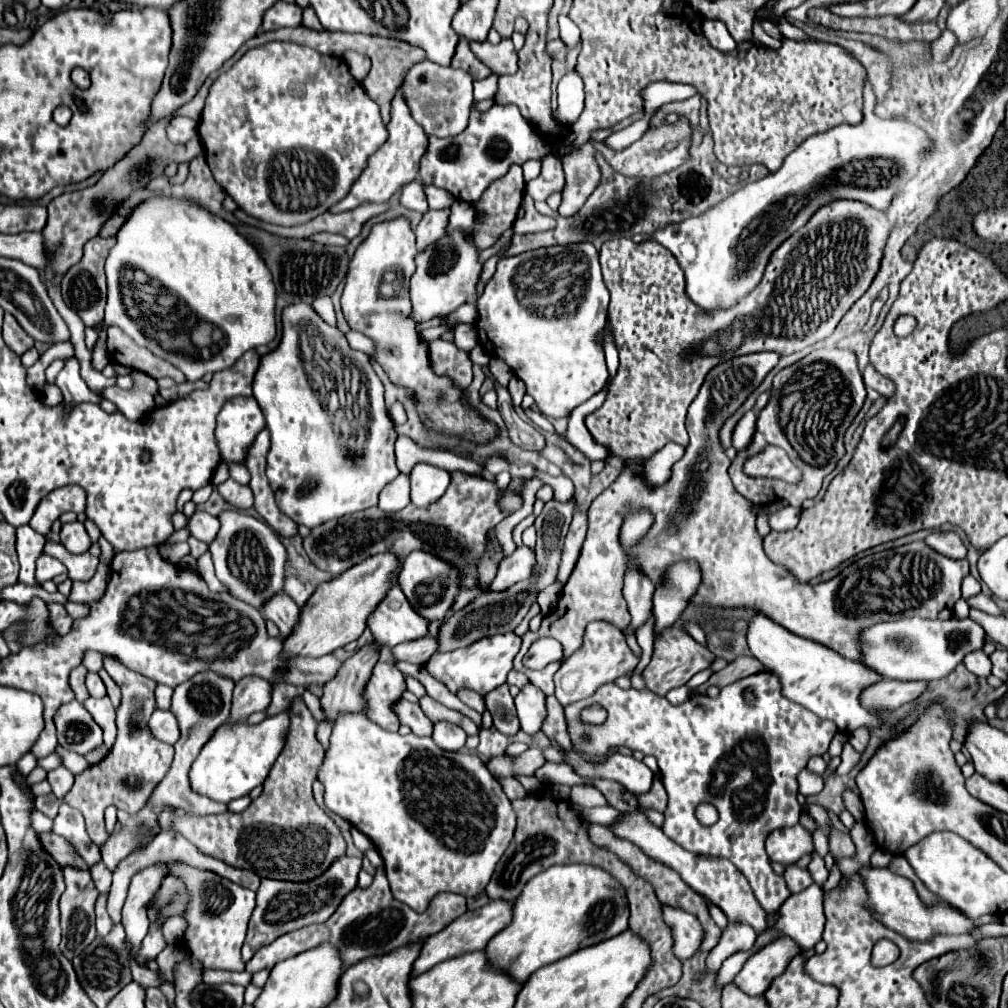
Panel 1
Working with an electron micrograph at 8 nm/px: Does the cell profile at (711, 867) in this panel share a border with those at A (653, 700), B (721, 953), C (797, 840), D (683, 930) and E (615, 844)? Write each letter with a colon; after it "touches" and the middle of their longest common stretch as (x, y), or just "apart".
A: touches (721, 858)
B: touches (745, 924)
C: apart
D: apart
E: touches (661, 862)

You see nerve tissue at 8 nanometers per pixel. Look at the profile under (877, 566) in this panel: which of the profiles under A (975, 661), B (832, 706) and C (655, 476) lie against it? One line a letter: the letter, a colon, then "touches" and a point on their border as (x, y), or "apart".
A: apart
B: touches (805, 637)
C: touches (669, 475)

